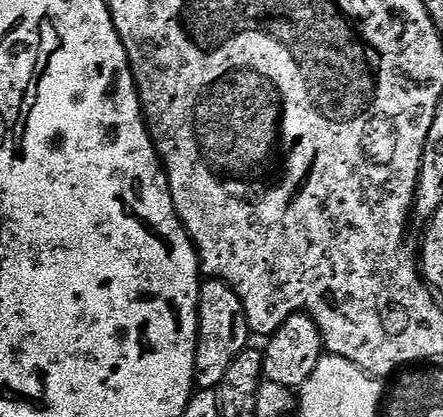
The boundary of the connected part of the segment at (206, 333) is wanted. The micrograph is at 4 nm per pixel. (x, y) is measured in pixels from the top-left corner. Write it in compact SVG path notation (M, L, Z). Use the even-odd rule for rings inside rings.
M209 278L200 285L200 336L196 342L196 382L201 388L216 389L221 386L227 371L249 346L248 314L236 291L223 279Z

